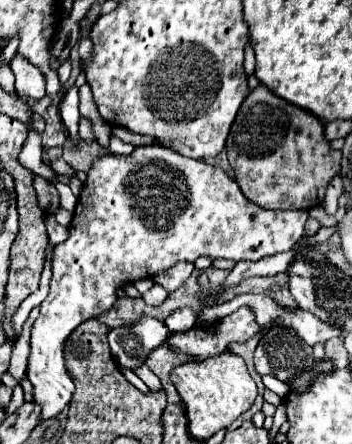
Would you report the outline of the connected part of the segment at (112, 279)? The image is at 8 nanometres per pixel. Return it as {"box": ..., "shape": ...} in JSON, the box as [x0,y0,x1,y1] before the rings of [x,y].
{"box":[28,145,308,419],"shape":[[[162,145],[136,147],[132,155],[120,157],[114,153],[100,155],[78,197],[74,219],[70,223],[70,235],[64,243],[54,247],[52,257],[52,281],[50,293],[40,305],[40,315],[32,325],[30,357],[28,357],[28,379],[34,385],[34,401],[42,407],[42,419],[56,417],[72,399],[74,383],[66,371],[66,341],[72,331],[100,313],[112,309],[118,299],[118,289],[138,281],[152,279],[178,261],[194,263],[198,257],[210,259],[232,259],[232,261],[258,261],[266,255],[290,251],[296,241],[304,235],[304,223],[308,213],[302,209],[294,211],[266,211],[250,203],[238,183],[230,179],[224,169],[212,167],[200,159],[182,157],[174,149]]]}

